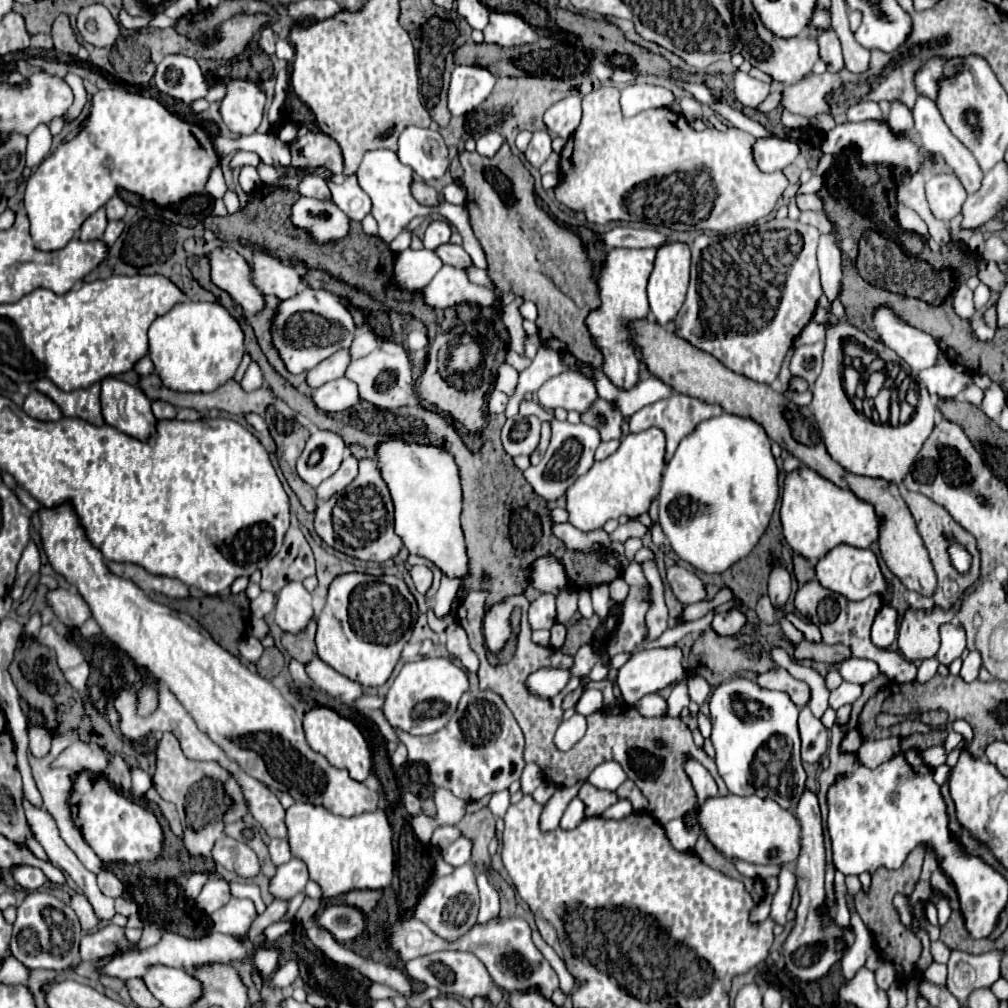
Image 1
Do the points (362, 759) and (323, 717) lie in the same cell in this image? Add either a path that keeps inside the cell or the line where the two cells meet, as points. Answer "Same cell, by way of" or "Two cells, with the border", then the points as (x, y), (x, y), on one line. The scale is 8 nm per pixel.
Same cell, by way of (356, 753)

